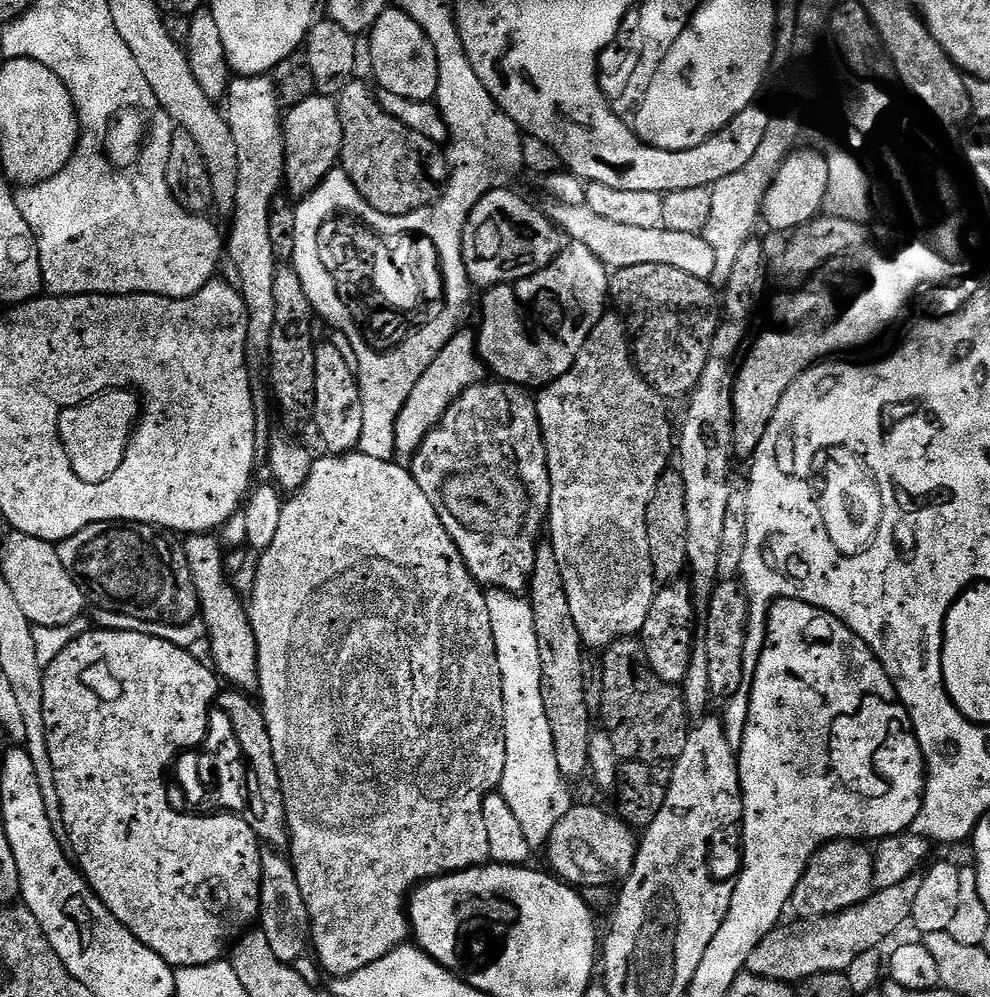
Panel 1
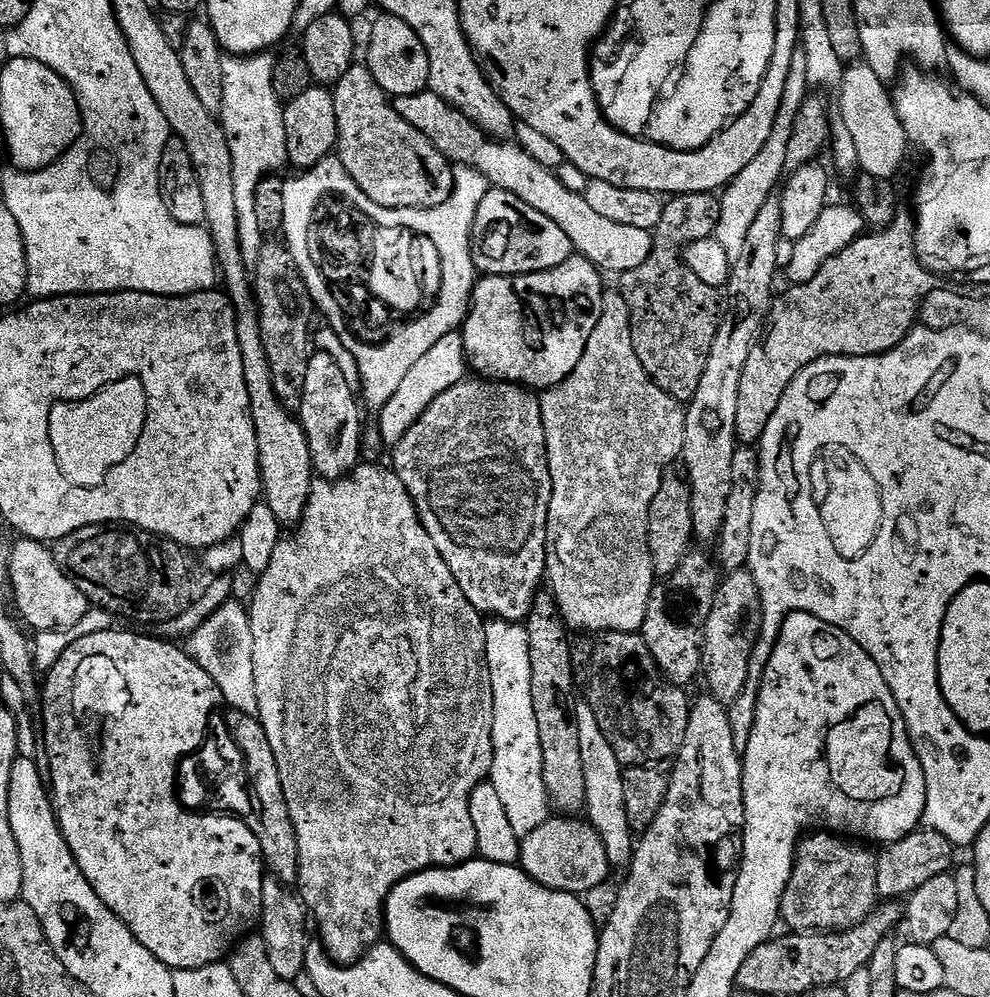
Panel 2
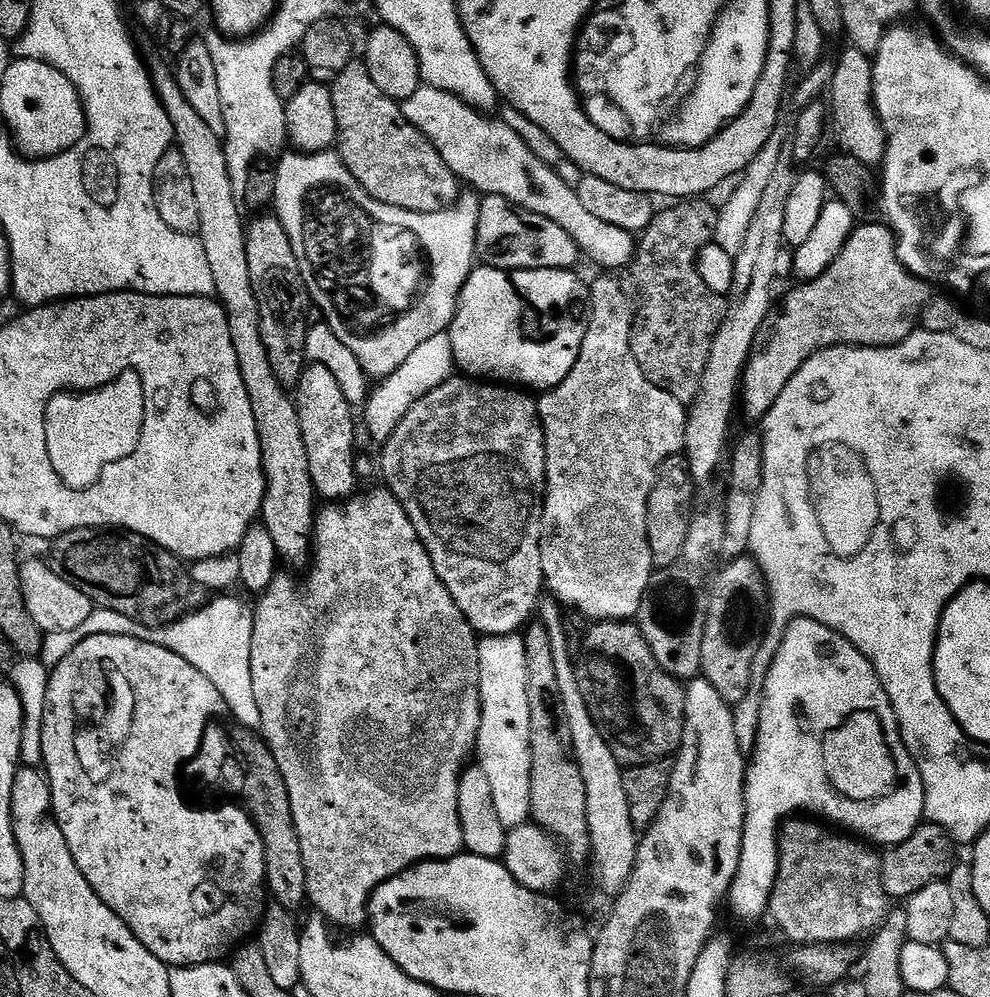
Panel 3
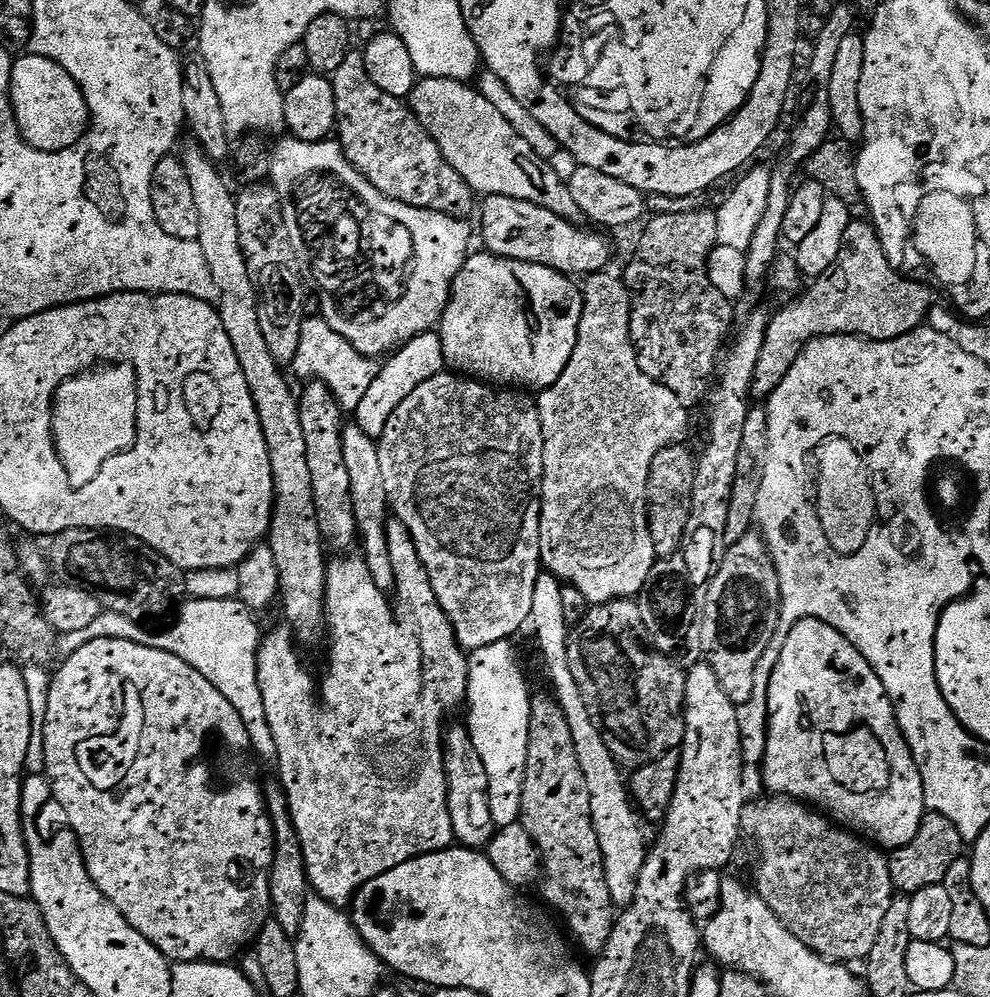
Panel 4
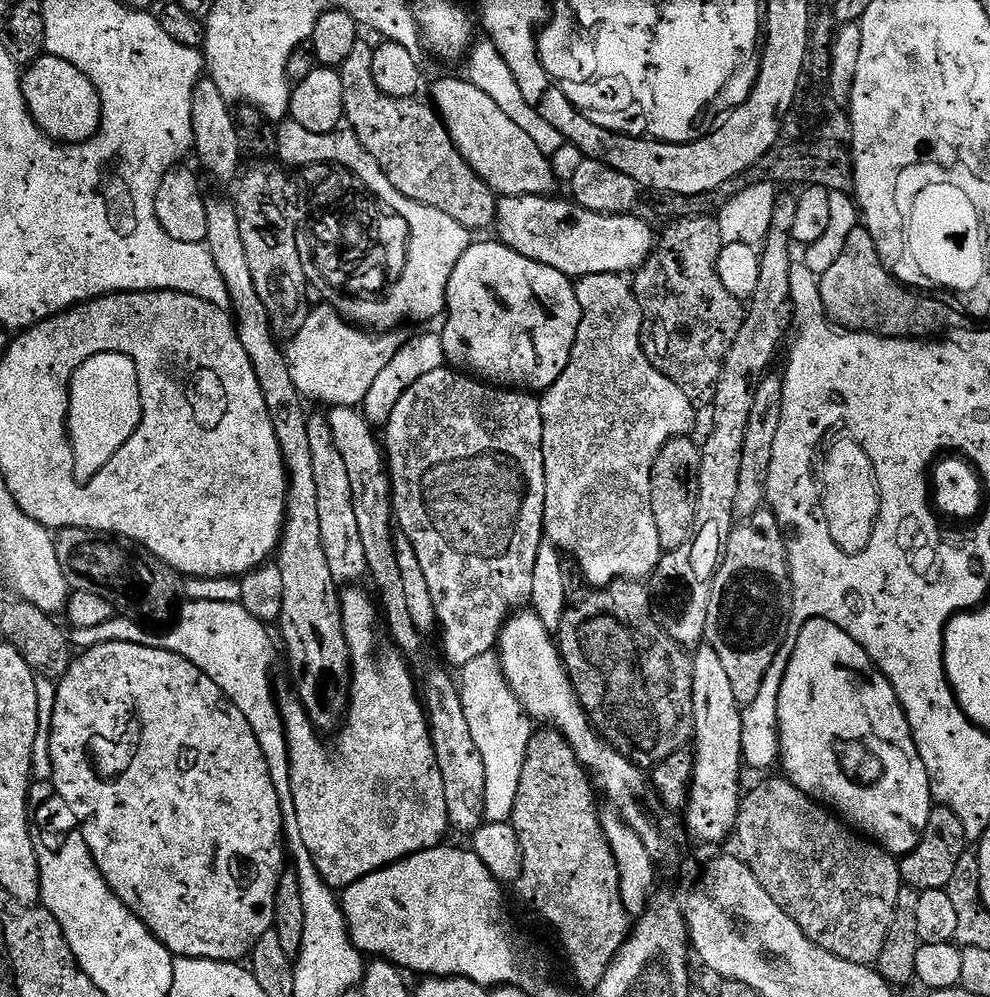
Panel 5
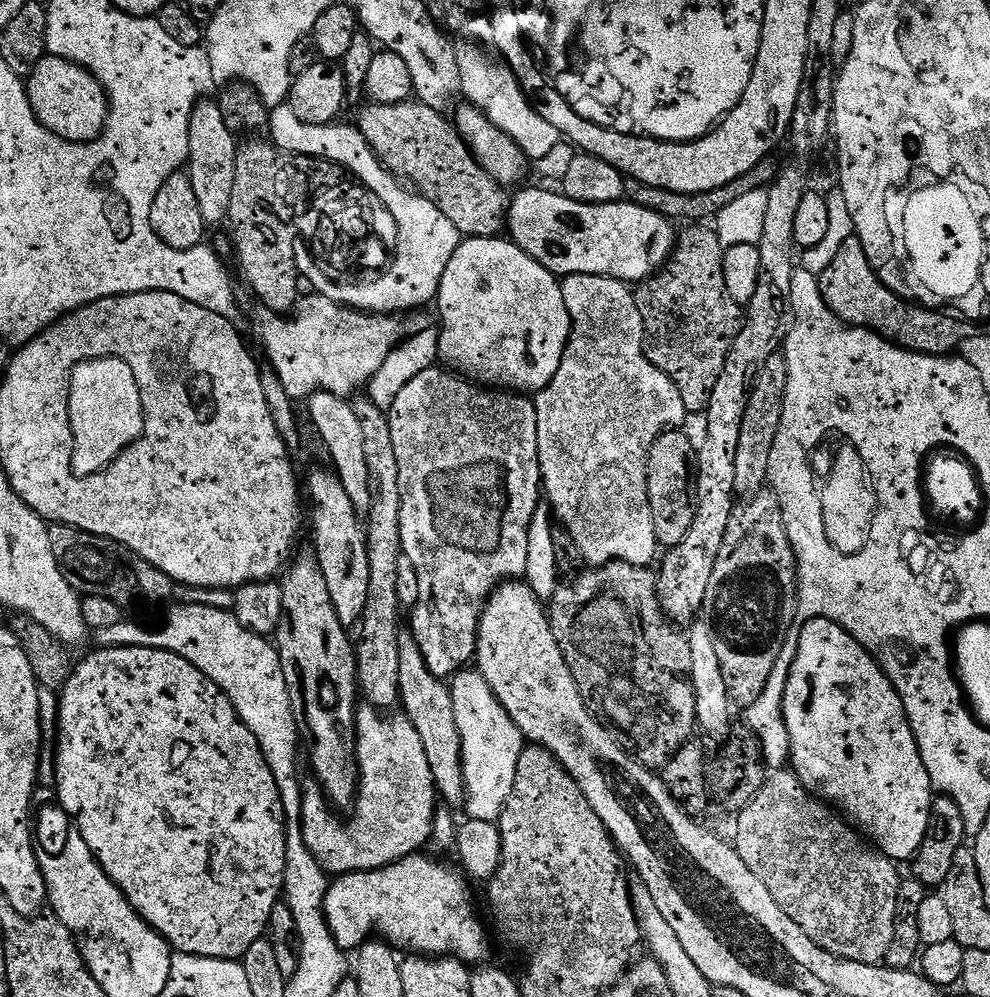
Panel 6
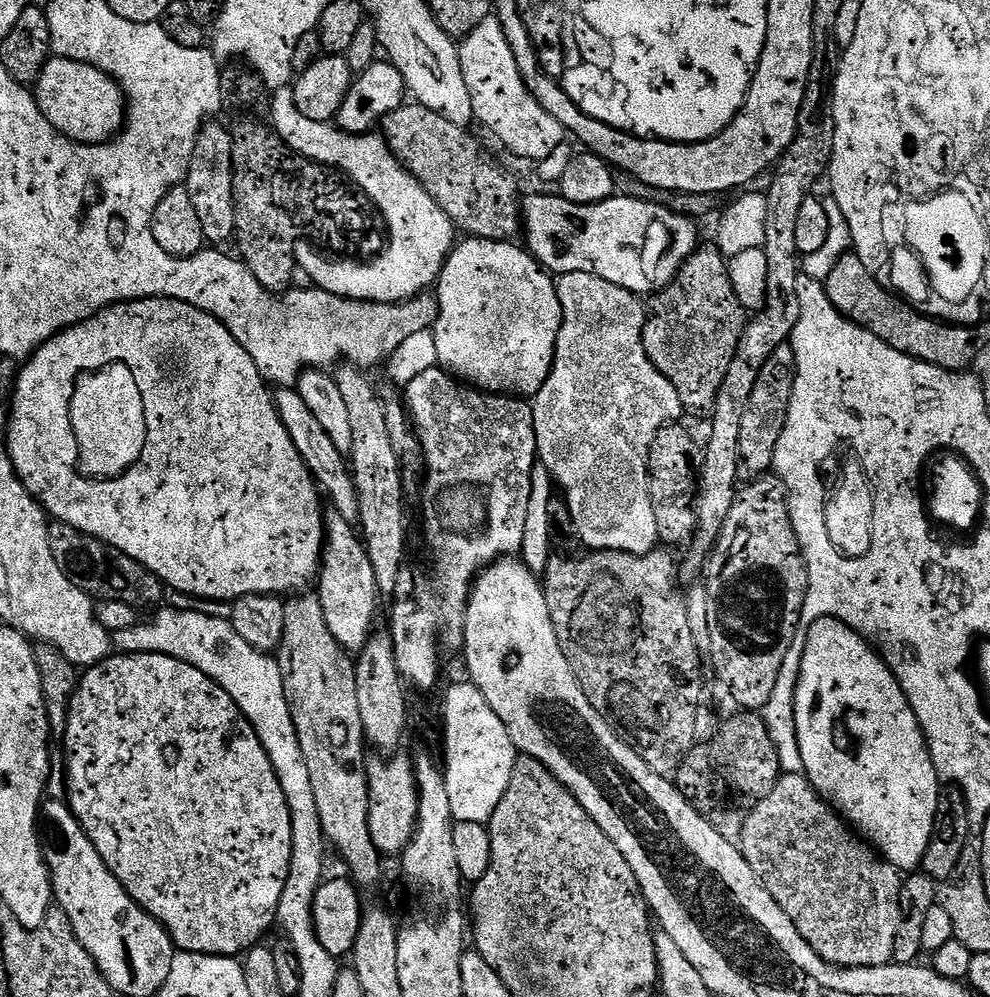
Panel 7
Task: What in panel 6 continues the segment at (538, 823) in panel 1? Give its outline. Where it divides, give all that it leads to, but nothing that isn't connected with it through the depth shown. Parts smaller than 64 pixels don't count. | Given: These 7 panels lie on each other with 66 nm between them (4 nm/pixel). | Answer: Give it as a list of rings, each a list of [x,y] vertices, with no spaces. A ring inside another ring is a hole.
[[[461,670],[451,677],[450,687],[454,698],[454,718],[458,722],[458,734],[462,738],[462,758],[464,759],[464,791],[466,793],[467,815],[474,820],[499,821],[502,810],[514,790],[514,778],[518,774],[518,758],[526,746],[524,735],[514,726],[514,718],[495,696],[486,678],[477,670]]]

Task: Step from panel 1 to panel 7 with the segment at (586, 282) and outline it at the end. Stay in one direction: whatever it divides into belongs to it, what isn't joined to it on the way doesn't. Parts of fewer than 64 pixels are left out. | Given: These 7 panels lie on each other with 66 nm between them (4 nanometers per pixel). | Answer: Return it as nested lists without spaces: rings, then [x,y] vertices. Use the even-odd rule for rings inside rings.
[[[464,238],[464,241],[453,247],[448,255],[448,261],[440,272],[438,281],[438,299],[440,301],[440,316],[436,319],[436,327],[431,329],[434,334],[434,346],[438,346],[437,365],[443,368],[449,376],[455,376],[457,380],[471,386],[473,389],[493,394],[511,394],[517,398],[534,398],[538,390],[546,382],[546,378],[552,369],[554,354],[556,353],[556,339],[558,330],[562,326],[562,306],[556,293],[556,280],[538,263],[535,256],[529,254],[523,247],[515,248],[515,243],[502,240],[477,240]]]

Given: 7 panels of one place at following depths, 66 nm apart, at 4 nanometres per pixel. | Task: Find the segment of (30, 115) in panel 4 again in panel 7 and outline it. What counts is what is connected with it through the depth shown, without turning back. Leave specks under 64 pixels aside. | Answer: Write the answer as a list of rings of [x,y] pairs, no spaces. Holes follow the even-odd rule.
[[[53,55],[44,63],[42,74],[34,85],[40,113],[63,136],[80,144],[106,144],[123,129],[126,119],[126,97],[115,78],[89,64]]]

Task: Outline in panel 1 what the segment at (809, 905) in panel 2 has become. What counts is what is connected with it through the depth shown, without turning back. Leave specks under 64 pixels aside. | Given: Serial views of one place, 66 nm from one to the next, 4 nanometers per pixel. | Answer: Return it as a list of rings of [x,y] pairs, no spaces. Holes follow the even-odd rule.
[[[836,840],[825,844],[812,855],[808,868],[802,874],[798,886],[792,895],[791,911],[797,912],[797,917],[806,920],[816,920],[820,916],[832,916],[836,912],[844,912],[860,904],[872,895],[872,858],[863,843]]]

